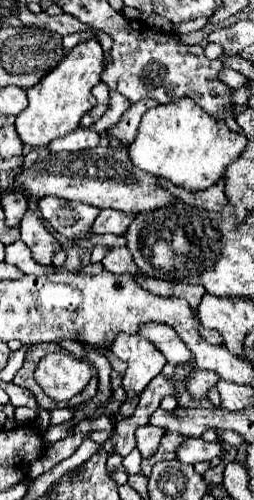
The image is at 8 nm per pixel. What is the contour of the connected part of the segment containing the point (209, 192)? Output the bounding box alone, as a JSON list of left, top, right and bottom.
[159,178,225,210]

